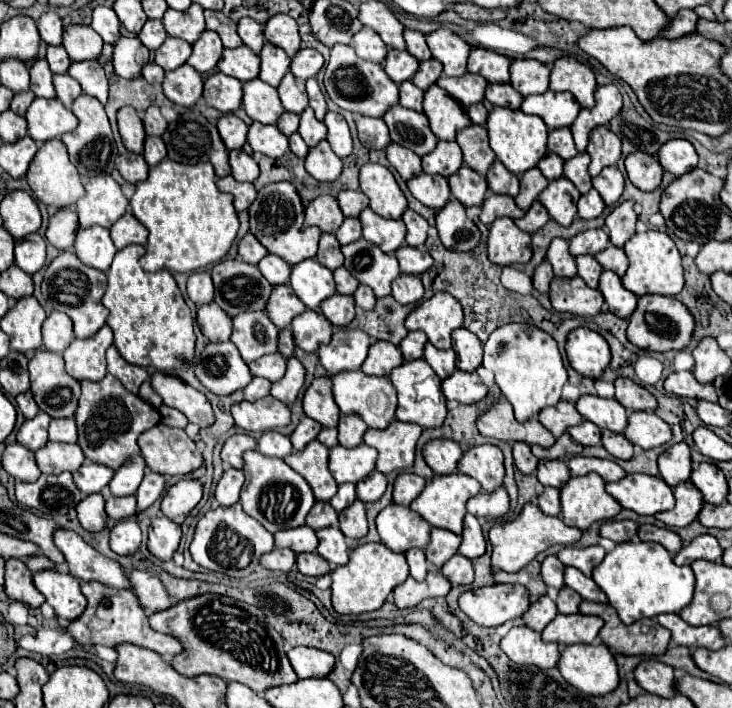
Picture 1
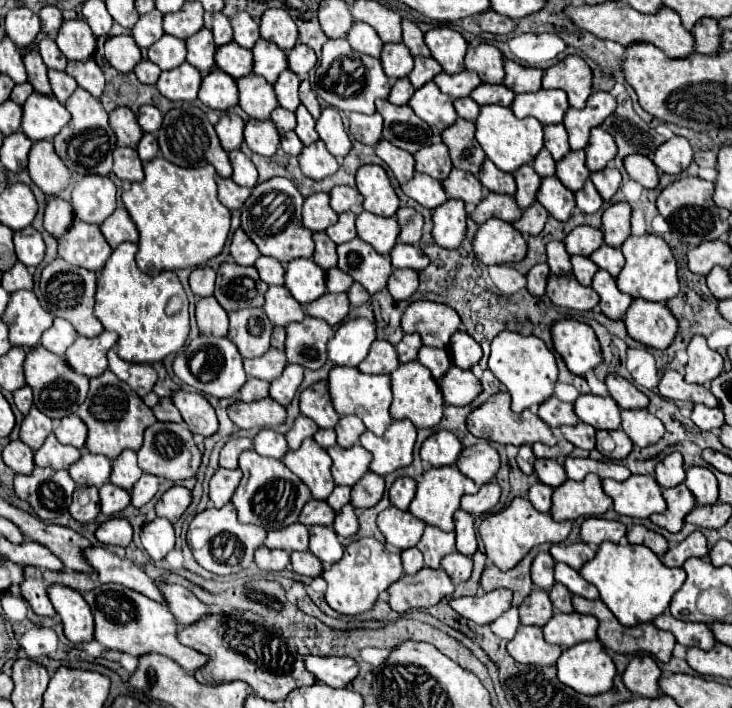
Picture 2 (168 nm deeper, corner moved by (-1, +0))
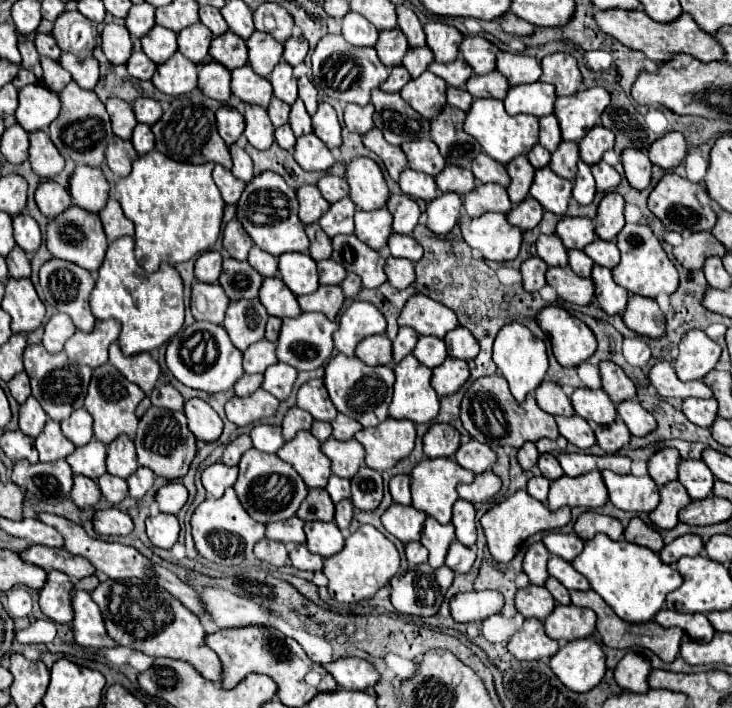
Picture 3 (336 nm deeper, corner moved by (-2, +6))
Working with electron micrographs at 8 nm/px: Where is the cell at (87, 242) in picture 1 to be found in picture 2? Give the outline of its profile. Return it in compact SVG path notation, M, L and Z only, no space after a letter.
M78 218L72 222L70 230L66 230L62 238L58 238L58 256L74 266L92 272L100 272L110 254L112 248L108 246L100 228L94 224L86 224Z

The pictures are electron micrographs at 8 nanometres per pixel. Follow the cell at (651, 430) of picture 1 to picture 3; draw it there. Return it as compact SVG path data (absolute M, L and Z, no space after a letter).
M627 400L617 404L617 414L627 424L633 436L647 436L657 428L653 414L647 412L637 400Z

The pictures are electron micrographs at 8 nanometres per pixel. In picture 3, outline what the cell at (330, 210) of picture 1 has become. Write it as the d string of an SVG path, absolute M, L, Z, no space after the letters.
M317 186L299 188L297 200L299 200L299 218L303 224L317 222L329 210L329 202L321 196Z

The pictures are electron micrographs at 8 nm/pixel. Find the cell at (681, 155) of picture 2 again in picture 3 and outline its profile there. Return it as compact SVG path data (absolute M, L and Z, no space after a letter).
M667 132L649 148L649 160L663 170L677 168L687 156L687 140L681 132Z

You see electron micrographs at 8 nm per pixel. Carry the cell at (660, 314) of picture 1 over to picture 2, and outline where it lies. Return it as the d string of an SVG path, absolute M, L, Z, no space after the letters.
M632 300L626 316L626 330L630 338L644 346L668 348L678 332L678 320L664 304L648 300Z

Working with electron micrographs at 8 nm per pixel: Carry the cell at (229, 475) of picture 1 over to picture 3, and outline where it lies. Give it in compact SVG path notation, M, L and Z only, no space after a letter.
M223 462L207 466L201 474L201 480L203 480L207 494L213 498L223 496L223 492L235 484L237 472L239 472L237 466L225 466Z

